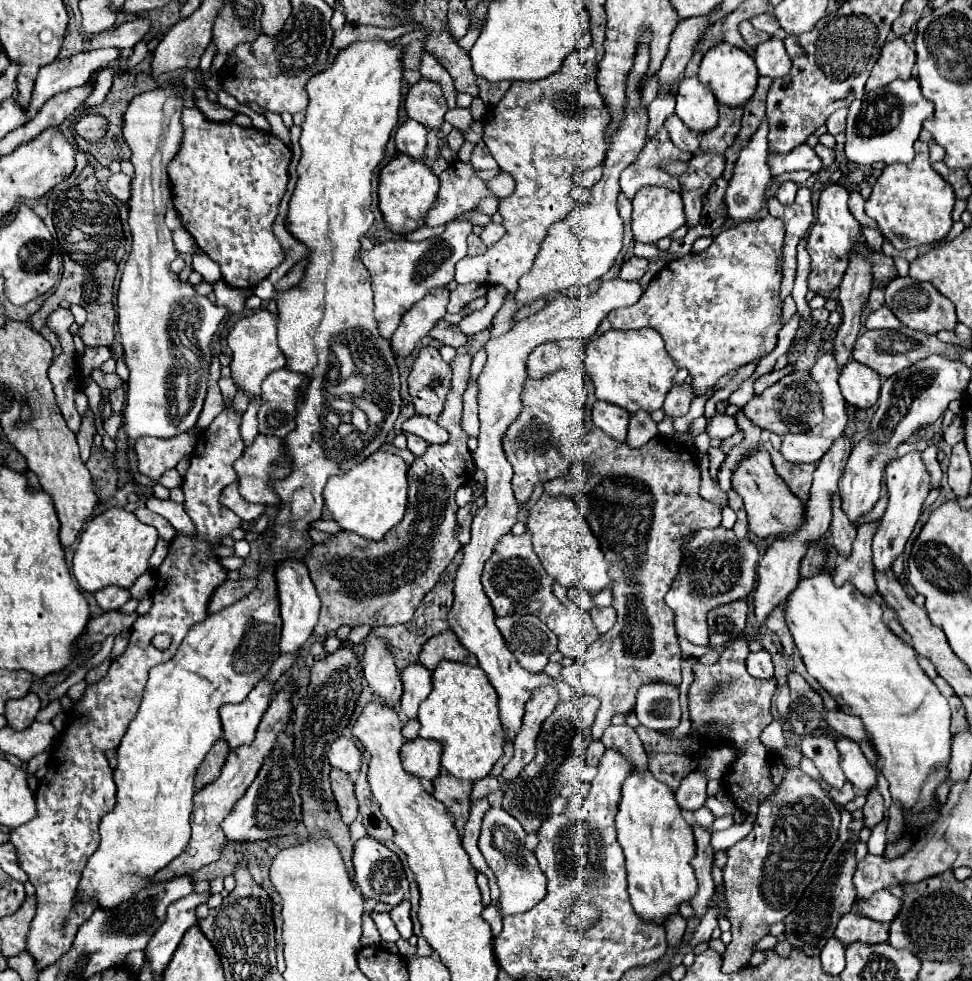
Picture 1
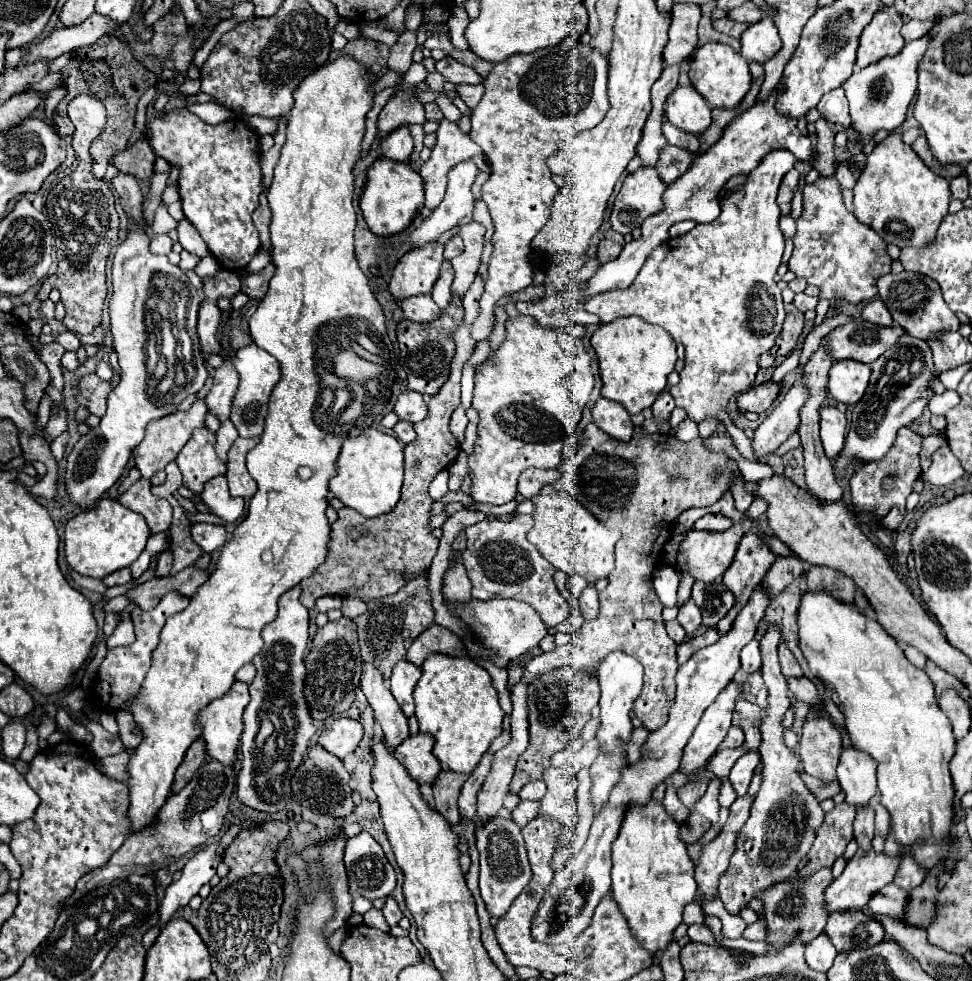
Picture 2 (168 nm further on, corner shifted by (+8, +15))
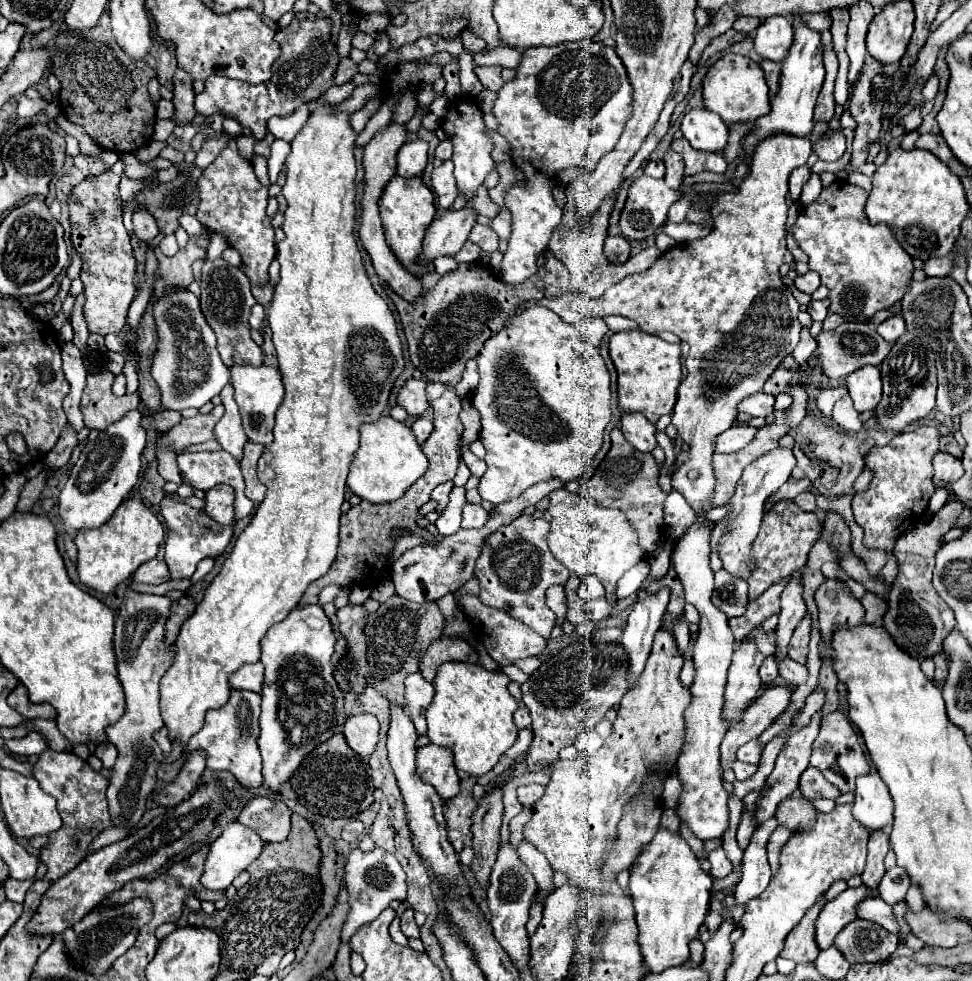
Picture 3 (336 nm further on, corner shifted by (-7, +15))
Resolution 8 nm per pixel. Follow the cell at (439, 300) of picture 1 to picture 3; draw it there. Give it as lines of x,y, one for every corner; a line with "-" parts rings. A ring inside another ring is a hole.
449,210
445,216
431,222
423,238
423,252
419,256
421,266
429,266
439,256
455,256
469,238
475,224
475,212

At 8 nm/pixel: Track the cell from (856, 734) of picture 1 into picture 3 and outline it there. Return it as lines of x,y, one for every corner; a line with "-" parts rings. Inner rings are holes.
789,658
783,660
783,662
777,662
777,666
779,666
781,676
783,676
789,684
793,684
793,686
801,686
801,684
805,684
807,678
809,678
807,668
805,668
803,664
797,664
797,662
789,660

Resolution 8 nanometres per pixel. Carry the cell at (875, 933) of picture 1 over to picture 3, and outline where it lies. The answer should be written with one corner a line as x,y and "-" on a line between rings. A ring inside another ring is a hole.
853,920
837,934
835,946
851,964
879,962
897,950
899,940
879,924
869,920

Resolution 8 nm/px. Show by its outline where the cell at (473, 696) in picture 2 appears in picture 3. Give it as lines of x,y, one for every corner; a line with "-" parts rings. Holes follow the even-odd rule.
445,662
433,680
435,698
427,708
427,736
437,746
449,746
455,752
455,768
471,776
487,774
501,754
517,738
513,714
515,698
509,694
511,678
503,672
489,672
479,664

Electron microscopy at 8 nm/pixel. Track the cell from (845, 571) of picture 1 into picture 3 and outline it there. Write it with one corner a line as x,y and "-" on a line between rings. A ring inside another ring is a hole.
827,578
815,592
815,602
819,610
819,630
823,640
831,638
835,626
857,626
863,624
865,608
851,596
851,590
843,580

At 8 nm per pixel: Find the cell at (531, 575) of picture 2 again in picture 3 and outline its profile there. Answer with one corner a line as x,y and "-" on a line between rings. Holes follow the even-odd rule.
519,516
507,526
501,526
497,532
489,534
483,542
479,560
475,564
475,576
481,584
481,602
493,608
501,608
511,616
523,620
527,626
541,632
543,638
549,638
557,616
545,602
545,592
553,584
565,584
569,570
553,558
547,548
545,534
549,532
549,522
545,518

